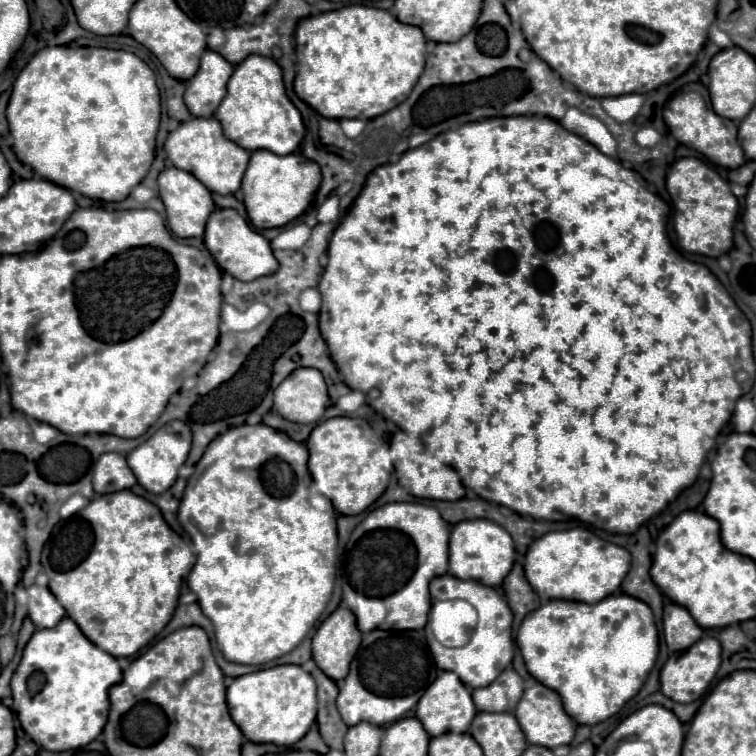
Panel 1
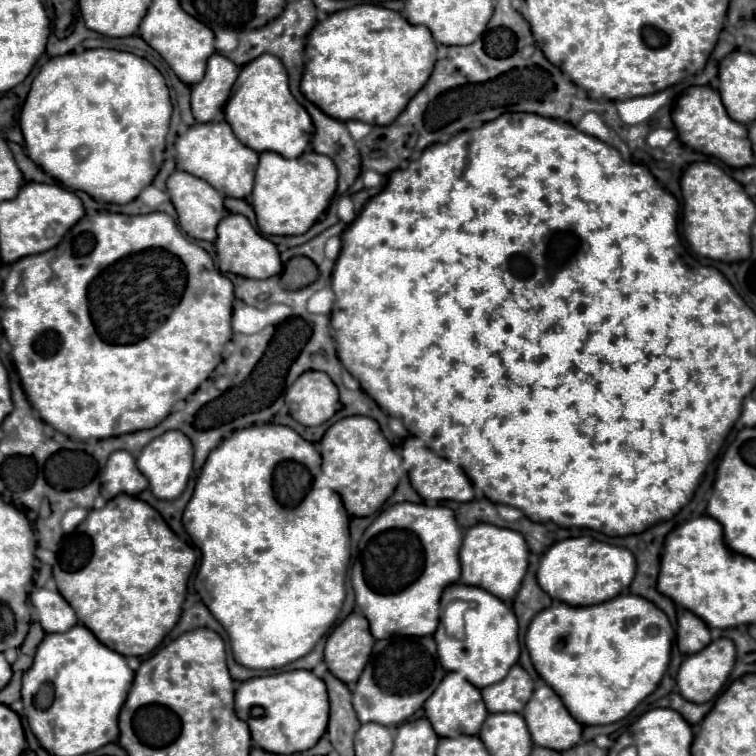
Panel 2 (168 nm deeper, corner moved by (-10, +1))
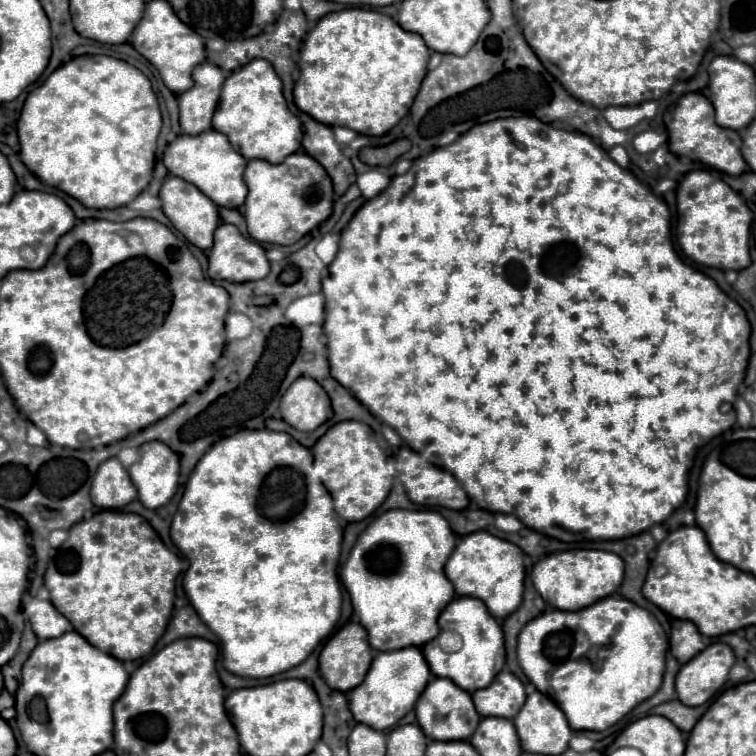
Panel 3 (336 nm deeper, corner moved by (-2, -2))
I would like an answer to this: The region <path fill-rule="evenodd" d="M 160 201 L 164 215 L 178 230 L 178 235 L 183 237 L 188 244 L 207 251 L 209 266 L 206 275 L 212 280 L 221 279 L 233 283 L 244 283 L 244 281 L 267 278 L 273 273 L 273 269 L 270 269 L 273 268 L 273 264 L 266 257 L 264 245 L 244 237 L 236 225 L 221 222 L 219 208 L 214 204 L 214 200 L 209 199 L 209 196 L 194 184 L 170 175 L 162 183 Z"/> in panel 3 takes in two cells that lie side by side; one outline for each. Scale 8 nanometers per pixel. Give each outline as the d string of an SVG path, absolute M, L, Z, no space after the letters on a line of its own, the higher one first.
M170 175L162 183L160 201L164 215L170 219L170 223L178 230L180 237L201 250L208 251L212 248L214 230L221 224L219 208L214 204L214 200L209 199L209 196L194 184Z
M221 222L214 230L212 248L207 251L209 266L206 275L212 280L221 279L233 283L267 278L273 273L273 269L270 269L273 264L268 261L266 254L264 245L244 237L236 225Z

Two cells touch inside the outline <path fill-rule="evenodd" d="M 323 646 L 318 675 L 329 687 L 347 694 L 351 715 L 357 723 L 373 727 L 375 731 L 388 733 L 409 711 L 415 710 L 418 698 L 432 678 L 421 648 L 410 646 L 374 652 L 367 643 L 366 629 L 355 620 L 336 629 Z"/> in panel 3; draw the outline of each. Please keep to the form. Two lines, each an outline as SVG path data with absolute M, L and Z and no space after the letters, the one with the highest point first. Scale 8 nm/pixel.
M351 620L343 627L336 629L333 635L324 641L323 646L319 656L318 675L323 677L324 682L334 690L350 692L363 681L363 676L366 675L373 659L374 651L367 643L366 629L357 621Z
M410 646L374 652L363 681L346 693L351 715L357 723L388 733L409 711L415 710L416 702L431 678L430 666L421 648Z

